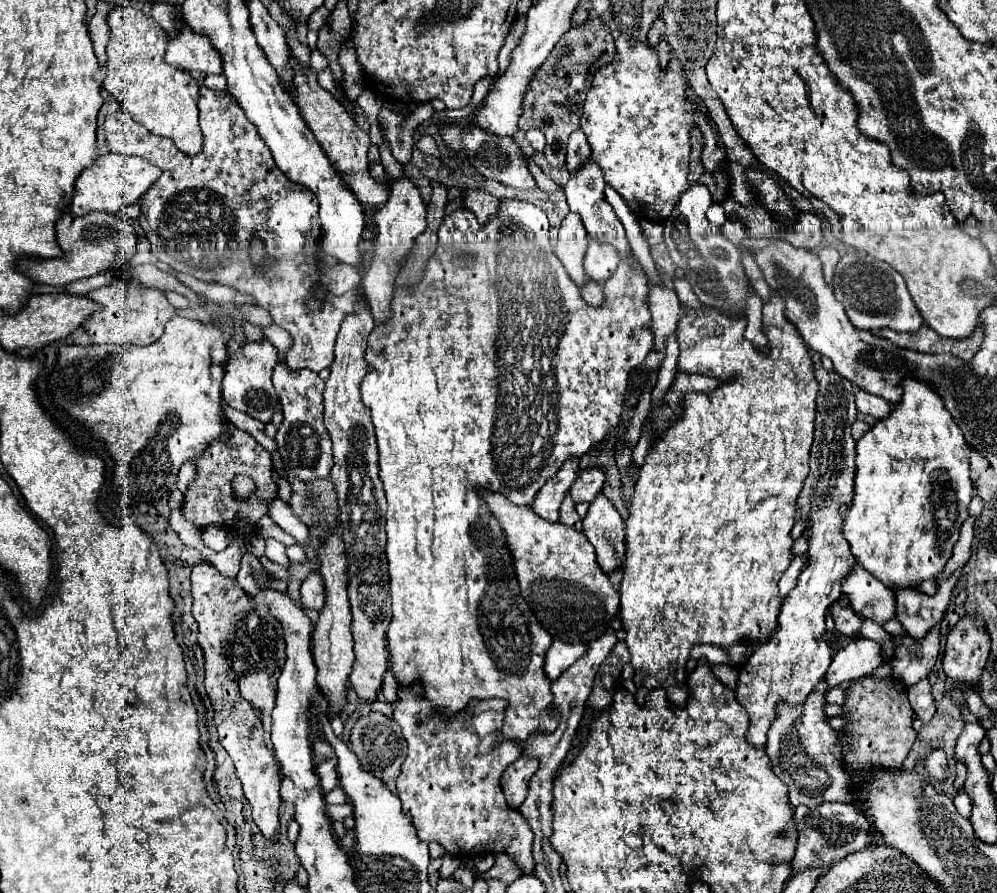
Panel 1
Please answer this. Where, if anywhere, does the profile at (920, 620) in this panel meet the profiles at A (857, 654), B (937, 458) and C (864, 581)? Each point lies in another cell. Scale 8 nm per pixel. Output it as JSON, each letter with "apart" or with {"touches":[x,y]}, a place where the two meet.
{"A":"apart","B":{"touches":[904,586]},"C":{"touches":[896,603]}}

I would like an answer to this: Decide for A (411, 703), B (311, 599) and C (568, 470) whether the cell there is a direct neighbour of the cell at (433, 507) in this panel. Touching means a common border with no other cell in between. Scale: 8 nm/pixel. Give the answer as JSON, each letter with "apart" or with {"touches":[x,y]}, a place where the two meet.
{"A":{"touches":[460,709]},"B":"apart","C":{"touches":[553,476]}}

